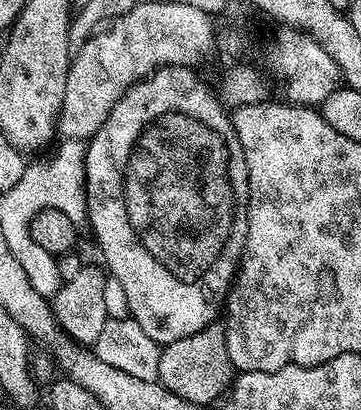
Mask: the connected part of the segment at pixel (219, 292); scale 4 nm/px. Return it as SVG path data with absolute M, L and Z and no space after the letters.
M171 65L158 69L156 73L150 73L143 81L138 81L132 89L128 89L121 96L119 103L115 103L103 127L99 127L99 131L95 131L95 135L88 138L85 147L87 194L84 210L89 213L89 225L97 236L97 245L101 248L102 255L105 256L104 268L123 283L132 320L137 321L139 327L143 327L143 331L147 331L147 335L151 335L151 339L160 346L195 335L196 332L203 331L218 320L229 296L233 279L237 276L237 266L241 264L241 253L245 250L245 240L249 230L247 223L249 172L245 152L239 143L239 135L233 126L230 110L223 104L222 98L214 90L213 94L193 73L196 72L192 68Z

